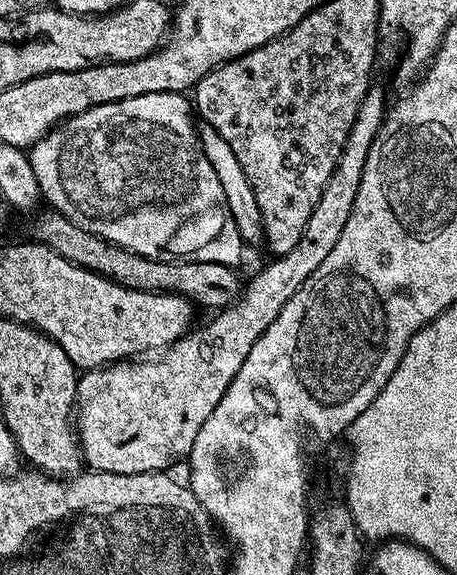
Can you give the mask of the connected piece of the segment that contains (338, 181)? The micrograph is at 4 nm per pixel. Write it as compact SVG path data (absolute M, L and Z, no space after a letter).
M379 82L372 83L365 98L361 98L361 106L357 106L357 118L353 118L353 126L341 150L341 158L333 168L333 174L329 174L329 182L325 182L325 190L321 190L321 198L317 198L317 206L313 206L313 214L309 214L309 222L305 230L301 230L301 239L297 241L297 246L293 246L293 250L286 252L282 258L272 259L272 264L265 265L248 284L246 281L238 299L222 309L216 315L219 316L216 320L209 321L204 328L196 327L187 331L181 339L154 358L131 358L126 362L92 368L78 377L77 431L88 469L109 474L145 474L170 469L174 460L179 460L182 456L183 459L190 457L197 430L205 426L205 418L213 414L217 402L221 402L225 390L229 390L237 370L241 370L241 362L249 358L253 342L257 342L257 338L265 334L273 318L277 318L277 314L285 310L285 302L289 302L289 298L297 294L309 274L313 274L313 270L317 270L317 266L325 262L325 257L331 253L333 246L337 246L337 238L341 238L341 230L345 230L345 222L349 222L349 214L353 214L353 202L361 186L365 158L369 158L369 150L387 118L388 107L386 90Z

